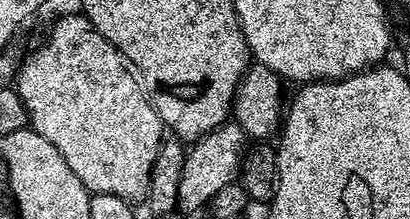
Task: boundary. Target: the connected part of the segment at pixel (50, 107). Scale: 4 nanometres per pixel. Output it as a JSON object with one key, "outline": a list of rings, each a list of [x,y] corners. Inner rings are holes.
{"outline":[[[63,16],[52,26],[47,41],[20,63],[17,91],[27,111],[31,131],[57,146],[61,158],[69,162],[69,170],[81,178],[88,192],[117,194],[117,198],[132,202],[146,197],[151,167],[165,139],[165,125],[155,113],[136,73],[86,16]]]}

